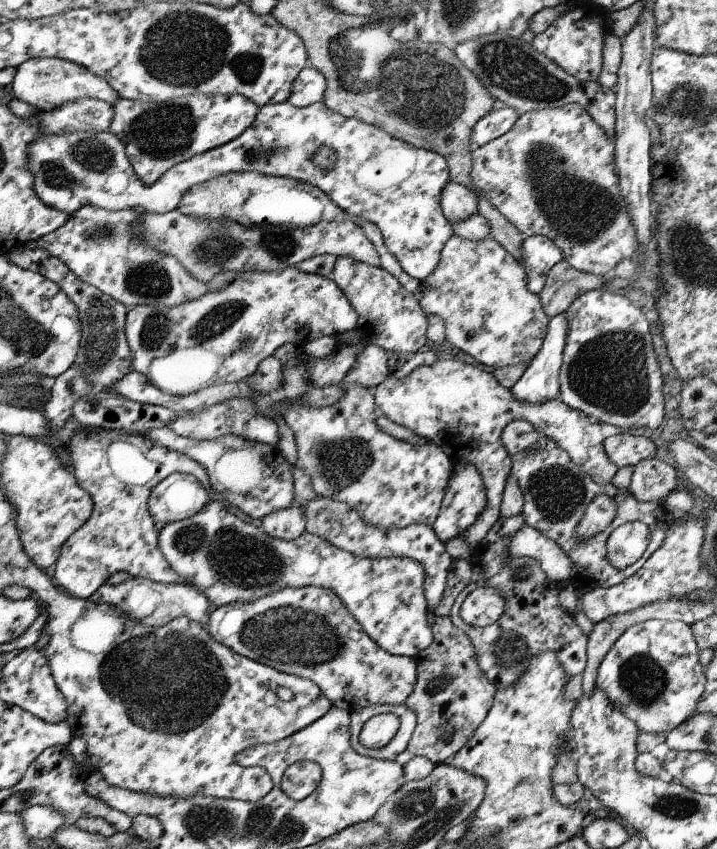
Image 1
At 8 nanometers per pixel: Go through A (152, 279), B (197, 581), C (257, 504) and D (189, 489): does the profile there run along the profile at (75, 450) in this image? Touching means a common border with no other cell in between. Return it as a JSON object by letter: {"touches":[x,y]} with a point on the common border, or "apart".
{"A":"apart","B":{"touches":[168,563]},"C":{"touches":[177,453]},"D":{"touches":[163,479]}}

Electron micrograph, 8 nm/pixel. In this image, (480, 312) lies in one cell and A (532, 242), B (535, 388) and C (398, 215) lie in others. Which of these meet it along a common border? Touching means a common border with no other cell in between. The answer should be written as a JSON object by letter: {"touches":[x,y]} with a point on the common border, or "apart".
{"A":{"touches":[526,280]},"B":{"touches":[541,342]},"C":{"touches":[438,258]}}

